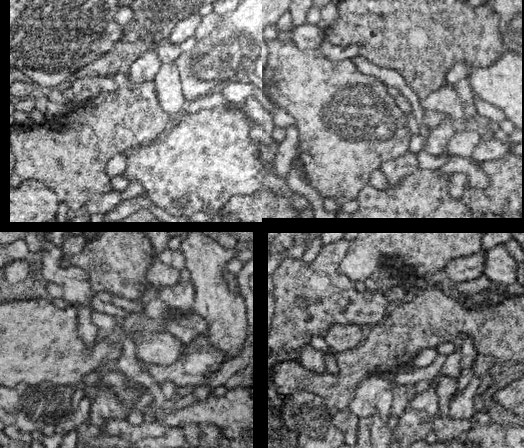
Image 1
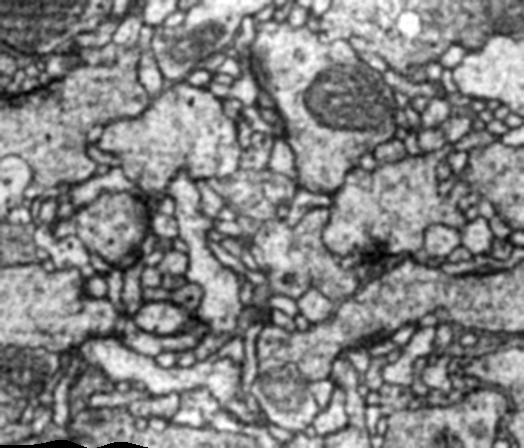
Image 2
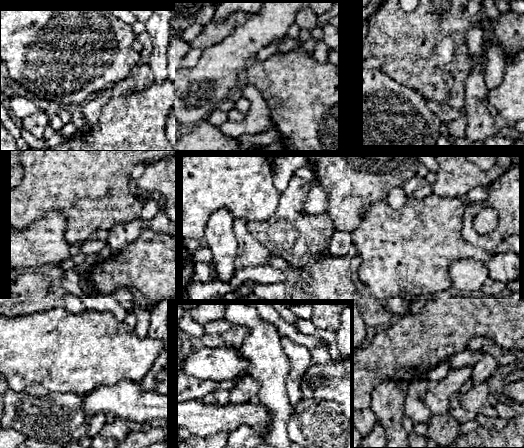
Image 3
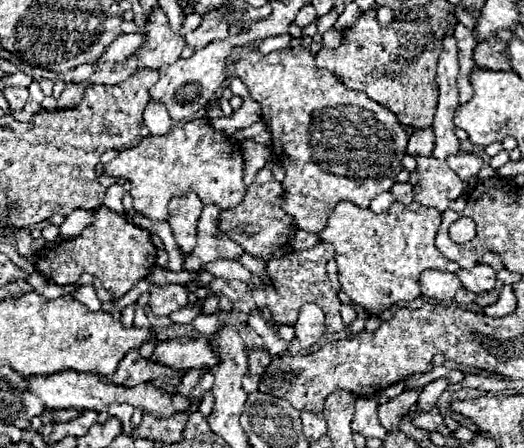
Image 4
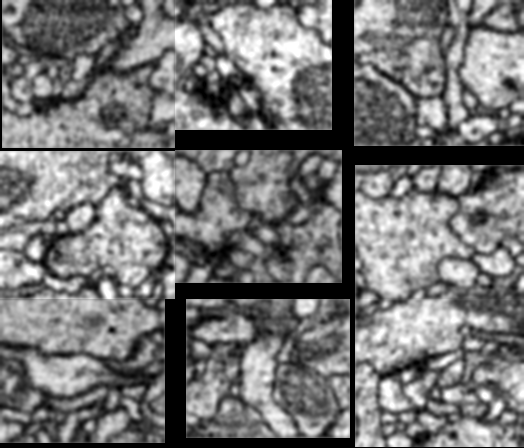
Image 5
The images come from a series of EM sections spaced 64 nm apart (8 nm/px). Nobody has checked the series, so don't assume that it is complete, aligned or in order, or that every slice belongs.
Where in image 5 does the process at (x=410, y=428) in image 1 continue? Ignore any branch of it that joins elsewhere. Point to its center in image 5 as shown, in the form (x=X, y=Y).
(x=430, y=423)

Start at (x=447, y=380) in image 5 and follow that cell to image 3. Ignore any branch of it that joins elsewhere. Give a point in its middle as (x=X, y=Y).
(x=487, y=366)

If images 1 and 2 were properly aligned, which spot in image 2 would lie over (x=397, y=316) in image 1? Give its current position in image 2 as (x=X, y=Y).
(x=375, y=289)

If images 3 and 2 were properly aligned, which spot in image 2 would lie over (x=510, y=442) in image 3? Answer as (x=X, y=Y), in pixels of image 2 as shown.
(x=464, y=416)

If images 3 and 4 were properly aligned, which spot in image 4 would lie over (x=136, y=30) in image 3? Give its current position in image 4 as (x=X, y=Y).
(x=124, y=11)

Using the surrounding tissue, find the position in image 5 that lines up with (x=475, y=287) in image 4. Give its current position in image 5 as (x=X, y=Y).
(x=494, y=272)

